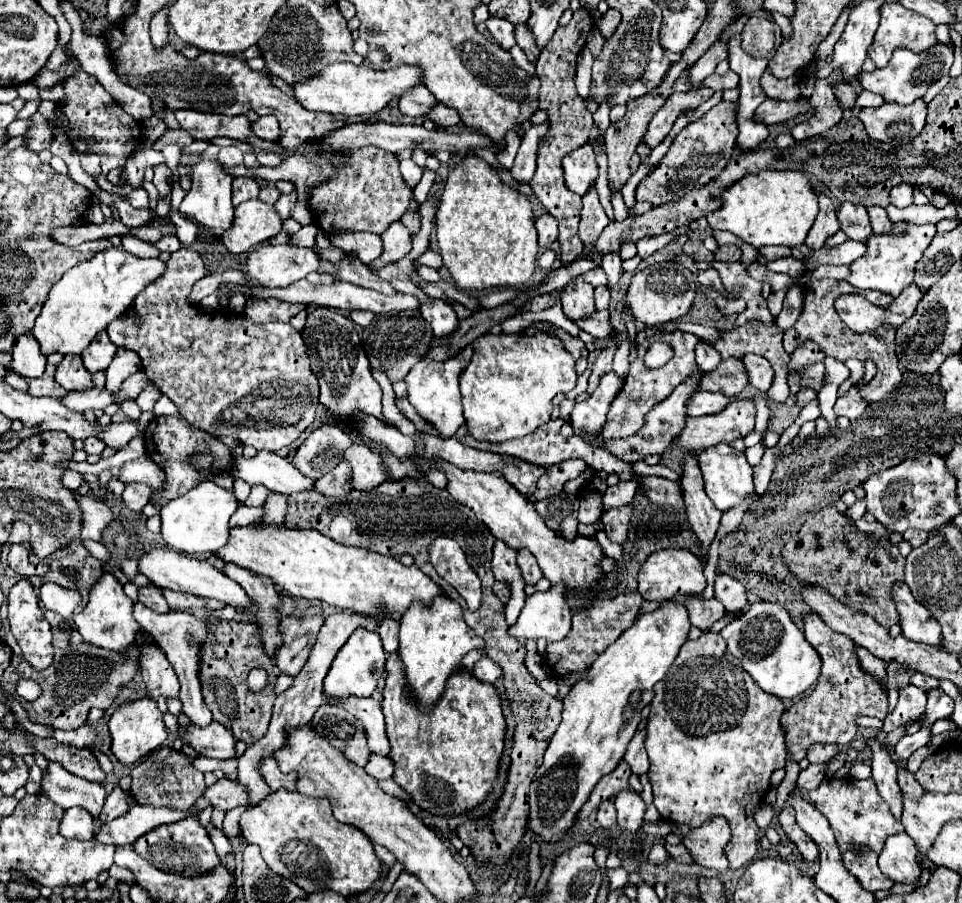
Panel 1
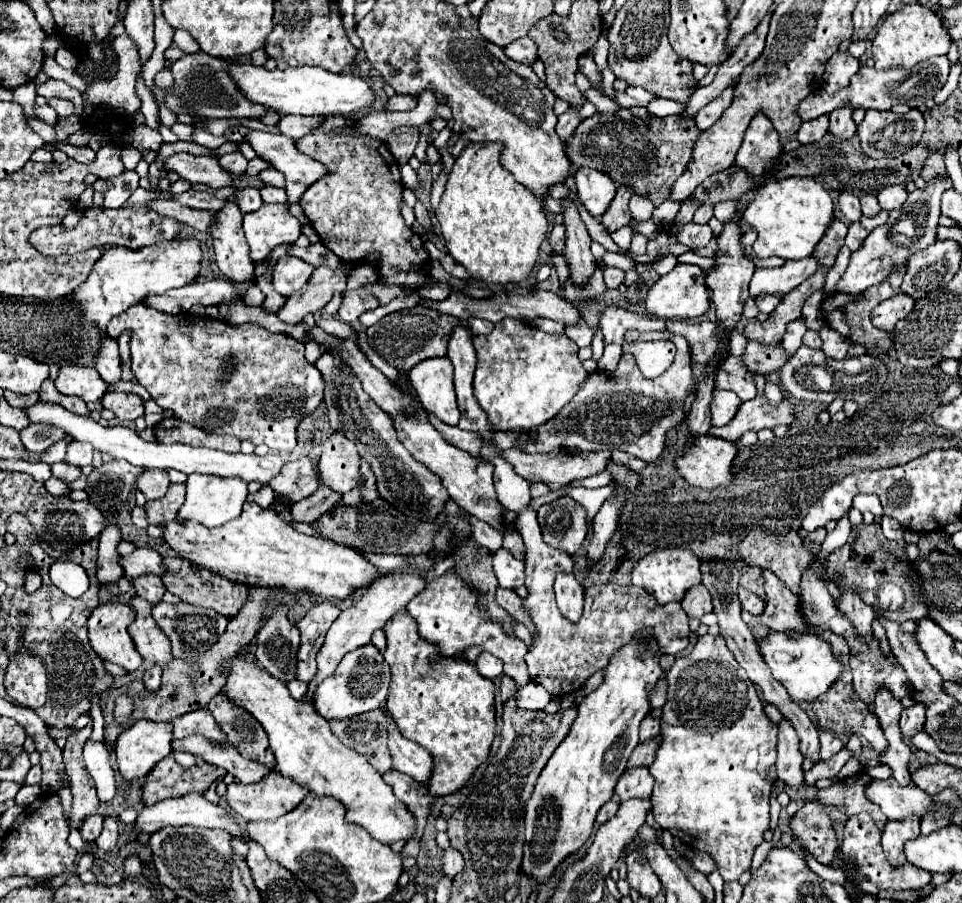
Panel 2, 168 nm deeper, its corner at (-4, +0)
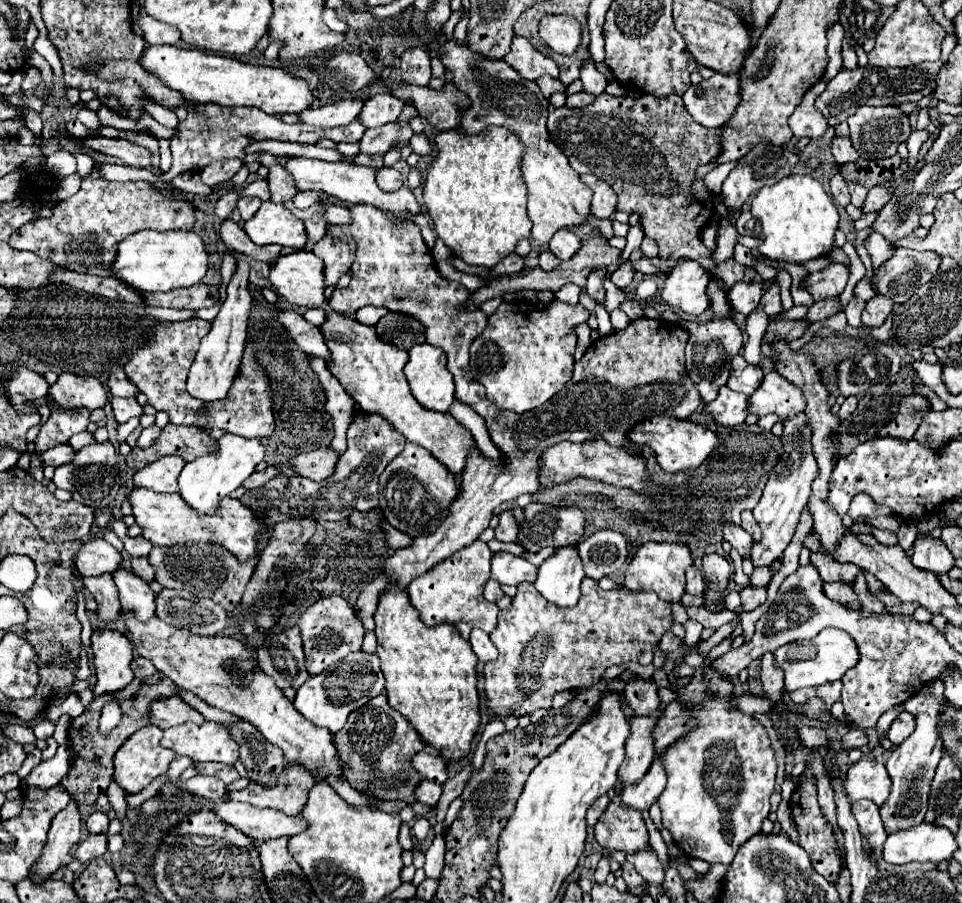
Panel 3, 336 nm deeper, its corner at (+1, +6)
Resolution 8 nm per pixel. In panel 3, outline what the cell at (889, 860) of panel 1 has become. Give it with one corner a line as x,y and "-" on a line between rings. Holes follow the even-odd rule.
942,677
932,679
930,685
924,685
924,689
920,689
920,693
912,695
904,703
904,709
908,713
912,713
916,719
916,729
892,751
890,759
886,761
886,769
892,779
892,789
890,789
888,801
884,801
884,805
880,807
880,815
884,821
884,829
888,833
900,831
900,829
910,829
924,821
924,815
928,811
930,783
934,779
938,761
942,759
942,753
944,753
944,745
940,741
940,733
938,733
938,719
942,715
944,705
946,705
946,697
944,697

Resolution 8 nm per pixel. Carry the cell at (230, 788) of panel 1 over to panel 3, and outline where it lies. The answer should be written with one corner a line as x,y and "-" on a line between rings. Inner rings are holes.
302,765
288,767
274,787
262,787
256,783
250,783
248,787
240,791
232,791
228,797
232,801
246,801
256,807
272,807
278,811
284,811
288,815
300,815
304,811
308,791
316,785
312,773
304,769

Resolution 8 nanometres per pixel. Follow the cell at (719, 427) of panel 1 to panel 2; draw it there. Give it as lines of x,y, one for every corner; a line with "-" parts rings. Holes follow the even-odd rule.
755,397
741,403
737,417
733,417
723,427
711,427
709,435
721,437
727,441
737,441
745,431
761,431
765,427
773,429
781,423
789,425
793,421
793,407
787,399
779,405
771,405
767,397

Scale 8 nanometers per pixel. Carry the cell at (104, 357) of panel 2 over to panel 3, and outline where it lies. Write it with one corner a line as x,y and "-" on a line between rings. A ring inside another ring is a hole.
122,369
112,371
112,375
108,379
108,387
110,387
112,395
116,395
116,397
136,397
140,393
138,387
132,381
128,381
128,377

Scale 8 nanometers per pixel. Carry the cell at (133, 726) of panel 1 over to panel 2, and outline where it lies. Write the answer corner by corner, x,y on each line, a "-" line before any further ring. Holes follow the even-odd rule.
141,719
125,729
115,743
117,767
121,775
131,781
137,777
145,777
157,761
171,753
173,727
169,721
165,723
149,723
149,719

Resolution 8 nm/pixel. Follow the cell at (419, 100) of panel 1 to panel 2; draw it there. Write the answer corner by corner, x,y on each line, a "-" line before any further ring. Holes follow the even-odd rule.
395,95
389,99
387,109
389,111
411,111
417,105
417,101
419,99
415,95
413,95
413,99
411,99
411,95

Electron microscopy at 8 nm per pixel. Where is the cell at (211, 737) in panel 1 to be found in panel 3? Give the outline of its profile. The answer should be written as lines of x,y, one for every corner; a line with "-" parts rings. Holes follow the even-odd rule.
164,697
160,701
152,701
150,705
150,723
158,729
168,729
180,723
204,723
206,719
192,709
188,703
184,703
180,697

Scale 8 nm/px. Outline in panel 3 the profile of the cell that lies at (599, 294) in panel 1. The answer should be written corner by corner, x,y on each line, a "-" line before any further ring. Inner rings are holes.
544,251
540,253
540,259
538,259
538,265
544,269
544,271
552,271
558,267
558,257
550,251

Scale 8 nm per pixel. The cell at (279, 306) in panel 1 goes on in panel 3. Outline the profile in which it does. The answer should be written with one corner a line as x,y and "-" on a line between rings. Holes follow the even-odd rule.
324,235
314,247
312,253
324,261
324,277
326,285
336,285
338,279
350,271
350,265
354,261
356,243
334,239
330,235

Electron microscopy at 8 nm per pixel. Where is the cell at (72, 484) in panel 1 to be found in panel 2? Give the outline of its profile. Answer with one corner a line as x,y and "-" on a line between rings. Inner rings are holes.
51,477
49,481
45,481
45,489
47,489
51,495
69,495
69,493
71,493
69,483
63,481
63,479
57,479
57,477

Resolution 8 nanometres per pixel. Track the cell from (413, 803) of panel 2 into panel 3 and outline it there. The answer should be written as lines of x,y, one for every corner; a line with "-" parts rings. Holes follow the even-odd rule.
422,781
416,789
416,797
420,803
426,803
426,805
436,805
438,799
442,795
442,785
434,783
434,781

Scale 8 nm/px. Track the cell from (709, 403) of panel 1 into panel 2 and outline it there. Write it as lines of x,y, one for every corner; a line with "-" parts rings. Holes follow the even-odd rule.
713,389
711,425
721,427
721,425
729,423
729,421
735,417
735,413
737,413
737,409
739,409
739,405
741,405
741,403
743,403
743,401
741,401
737,395
733,395
733,391

